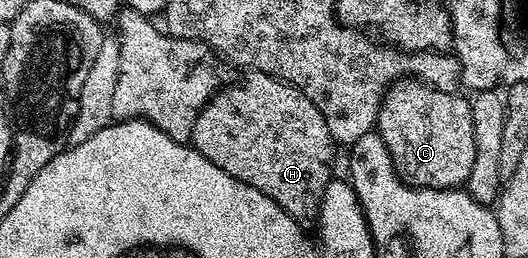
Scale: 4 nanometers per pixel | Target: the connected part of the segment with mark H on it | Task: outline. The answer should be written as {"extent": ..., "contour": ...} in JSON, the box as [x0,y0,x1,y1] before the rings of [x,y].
{"extent":[190,71,334,223],"contour":[[[252,71],[247,76],[248,78],[245,81],[242,79],[221,89],[215,97],[208,100],[200,108],[199,113],[196,115],[190,144],[193,149],[199,151],[206,159],[210,159],[210,163],[214,163],[214,167],[222,167],[222,171],[226,171],[226,175],[230,175],[250,187],[258,187],[258,191],[262,191],[262,195],[270,195],[270,199],[274,199],[274,203],[278,203],[278,207],[282,207],[282,211],[286,211],[291,217],[295,217],[297,221],[301,223],[315,222],[320,216],[320,208],[324,202],[326,187],[334,179],[334,173],[332,173],[334,142],[330,131],[326,127],[326,119],[322,119],[322,111],[318,111],[318,107],[314,107],[314,103],[310,103],[310,99],[306,99],[306,95],[301,89],[296,89],[293,85],[287,85],[284,81],[278,80],[277,77],[271,77],[265,73]]]}

